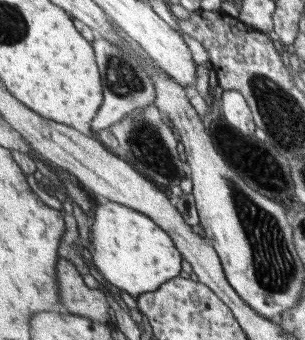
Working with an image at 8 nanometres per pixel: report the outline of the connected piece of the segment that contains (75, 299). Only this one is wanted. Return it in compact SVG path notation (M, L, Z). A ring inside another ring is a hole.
M61 258L57 269L59 269L60 302L62 303L62 309L66 313L95 320L101 324L115 324L115 311L111 311L107 296L100 290L89 288L83 280L83 275L77 271L75 265L70 260Z

